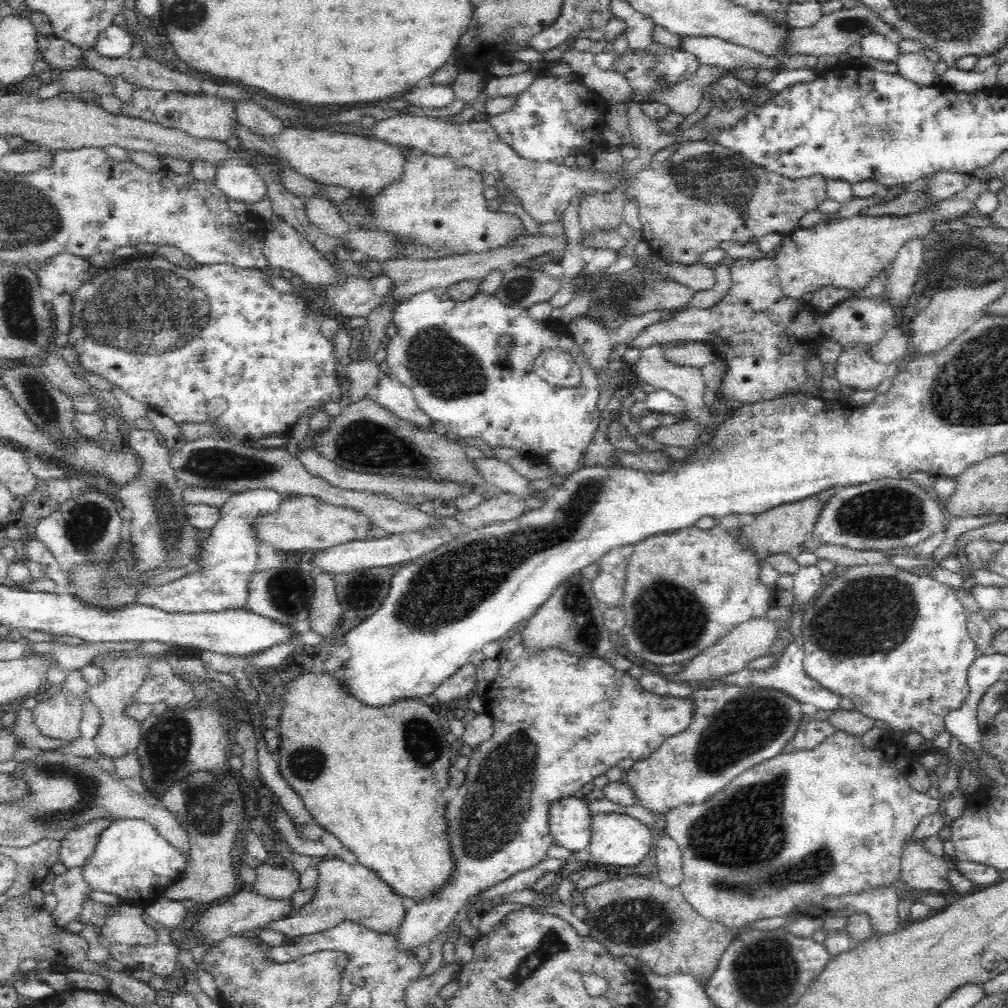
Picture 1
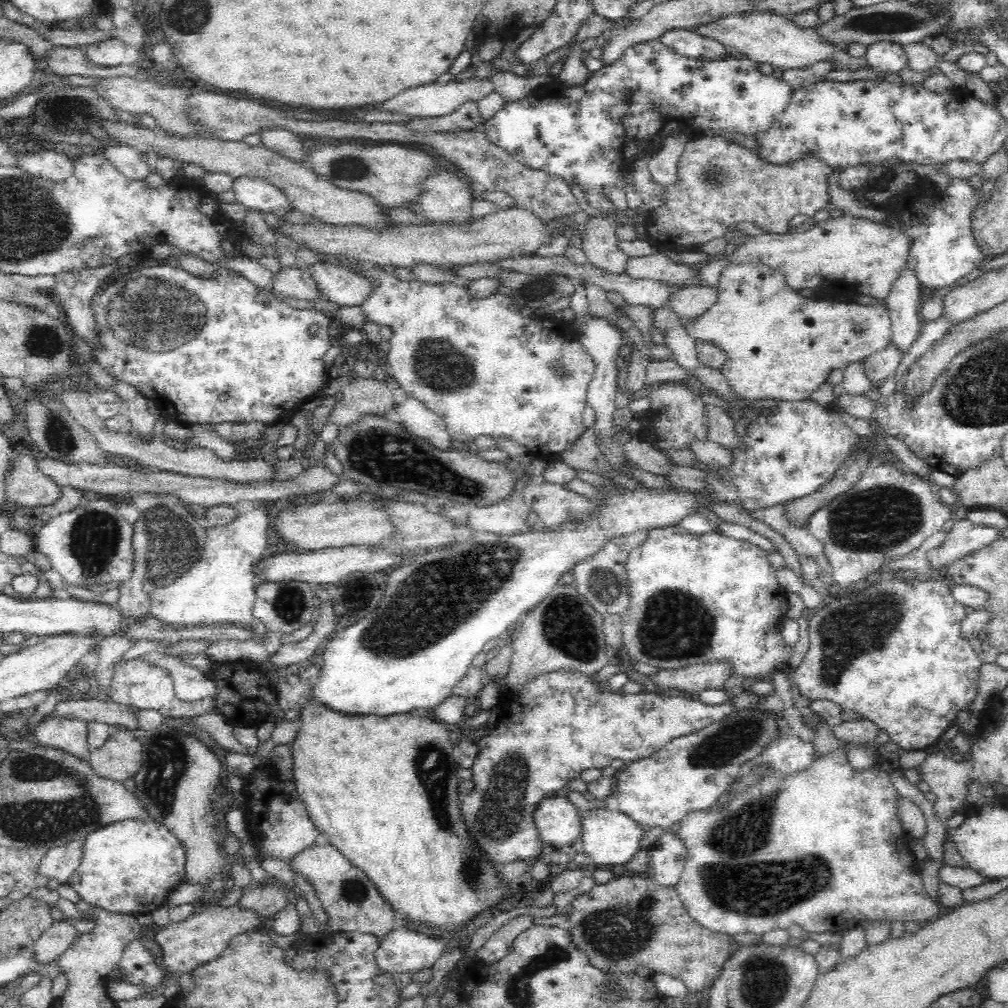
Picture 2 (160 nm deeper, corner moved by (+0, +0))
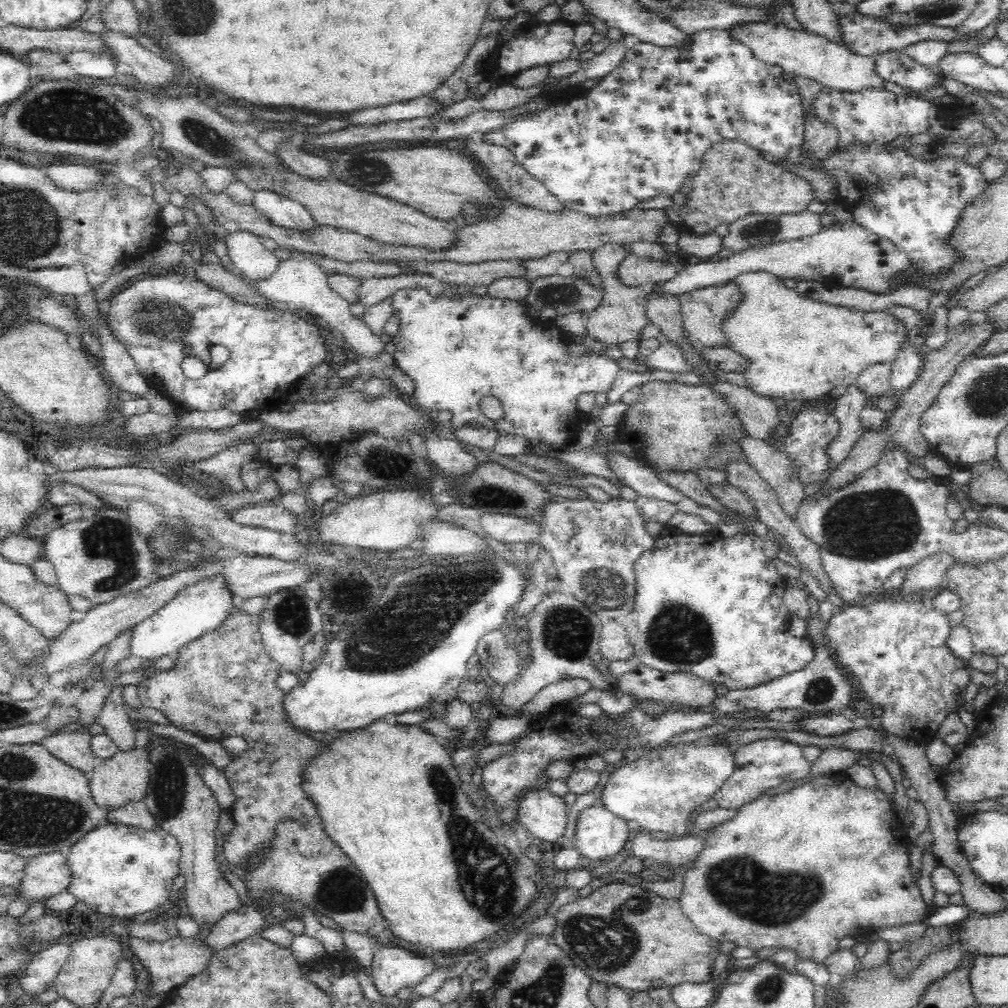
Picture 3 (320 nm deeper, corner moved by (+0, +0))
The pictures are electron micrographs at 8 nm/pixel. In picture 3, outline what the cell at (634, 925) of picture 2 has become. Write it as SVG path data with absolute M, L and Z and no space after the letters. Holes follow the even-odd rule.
M625 879L594 889L586 897L580 896L561 905L554 913L558 918L552 934L556 945L572 958L575 966L586 971L593 982L604 982L626 991L644 991L657 979L670 987L682 982L707 984L717 982L731 965L730 954L720 952L719 942L696 931L682 912L679 900L662 898L656 892L646 890L646 886L636 886Z

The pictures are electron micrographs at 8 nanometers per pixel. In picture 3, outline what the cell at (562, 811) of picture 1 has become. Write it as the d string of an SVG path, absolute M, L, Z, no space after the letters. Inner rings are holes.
M541 787L524 796L518 818L535 841L556 842L564 836L568 812L563 797Z

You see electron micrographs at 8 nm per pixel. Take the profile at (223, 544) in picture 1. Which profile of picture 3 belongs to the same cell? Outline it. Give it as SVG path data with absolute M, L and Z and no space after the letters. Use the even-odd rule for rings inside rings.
M220 571L182 587L152 616L135 626L130 638L130 655L146 660L175 655L188 642L204 636L206 632L218 629L225 619L231 616L230 612L238 603L226 581L226 575Z

